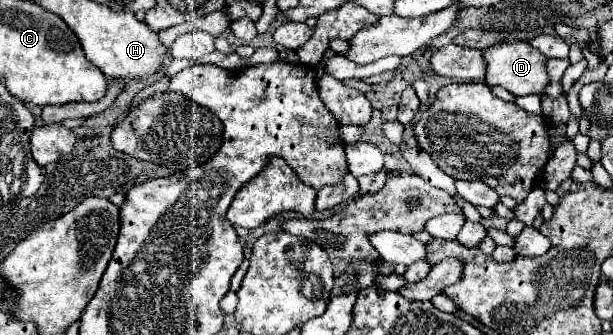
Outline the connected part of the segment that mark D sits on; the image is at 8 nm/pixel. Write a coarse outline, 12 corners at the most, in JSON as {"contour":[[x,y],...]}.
{"contour":[[528,42],[484,50],[486,84],[516,96],[548,84],[546,58]]}

